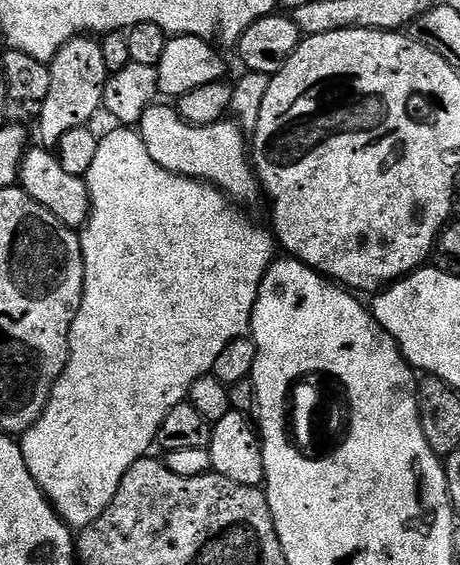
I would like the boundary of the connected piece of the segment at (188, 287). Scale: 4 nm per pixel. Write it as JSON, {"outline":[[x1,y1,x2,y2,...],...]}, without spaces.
{"outline":[[124,125,115,129,117,131,103,136,98,145,98,153,94,153,94,165,90,165,86,176,92,210,88,213,88,222,79,232,84,258,84,296,68,334,68,364,64,366,58,382,52,386,42,417,19,440,20,451,34,481,44,491,48,502,56,508,60,518,72,529,89,527,94,521,98,521,98,517,102,517,110,501,114,501,114,493,118,493,122,477,126,477,132,466,151,452,148,450,152,443,154,447,157,442,162,421,166,421,166,413,170,413,174,405,187,400,194,381,211,372,214,361,218,361,218,353,222,353,226,345,249,334,262,277,274,262,273,236,265,228,264,232,262,228,255,227,240,212,243,210,220,188,213,187,211,183,201,183,199,179,183,179,180,175,162,169,162,165,158,165,158,161,154,161,154,157,146,153,146,145,139,130,129,129]]}

